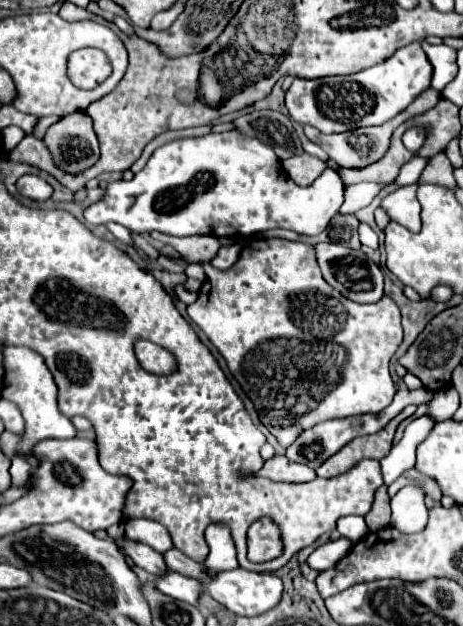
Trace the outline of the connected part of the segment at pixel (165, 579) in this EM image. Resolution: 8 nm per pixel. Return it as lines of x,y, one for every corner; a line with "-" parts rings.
167,572
165,576
161,576
155,582
155,588
159,592
163,592
165,596
171,596
175,600
183,600
187,604
197,604
197,598
201,592
201,584
197,580
179,576
177,572

